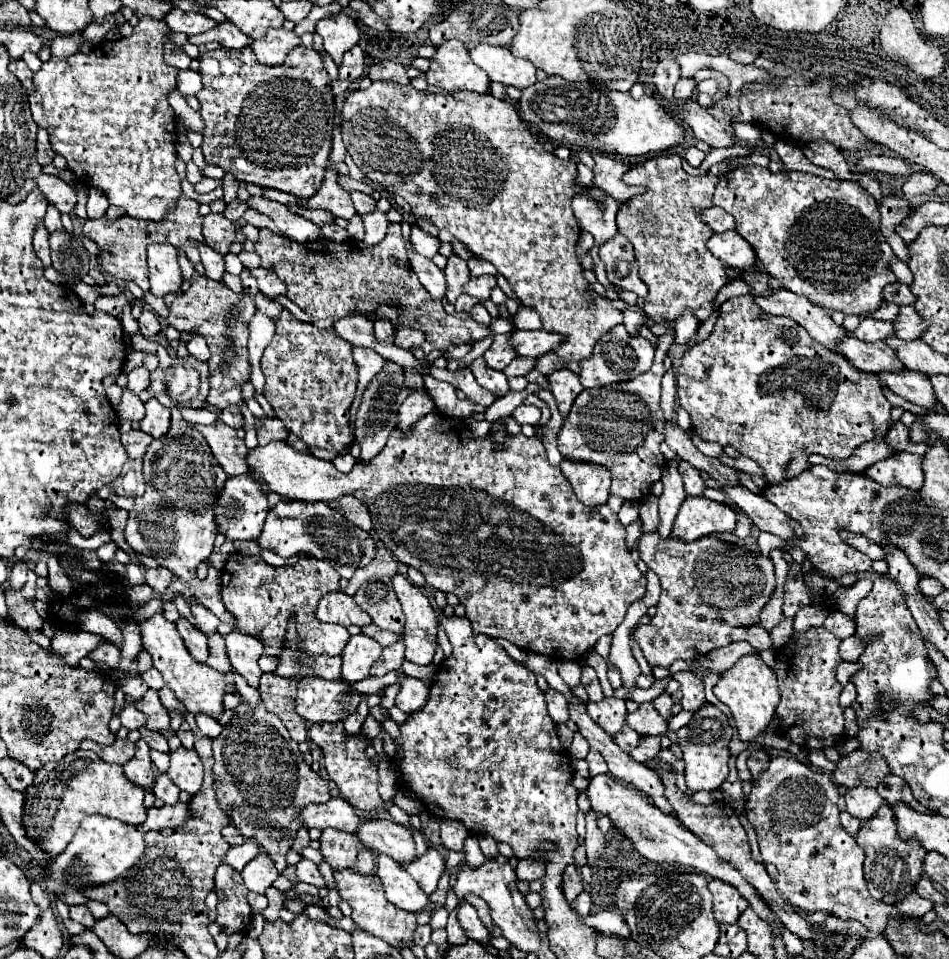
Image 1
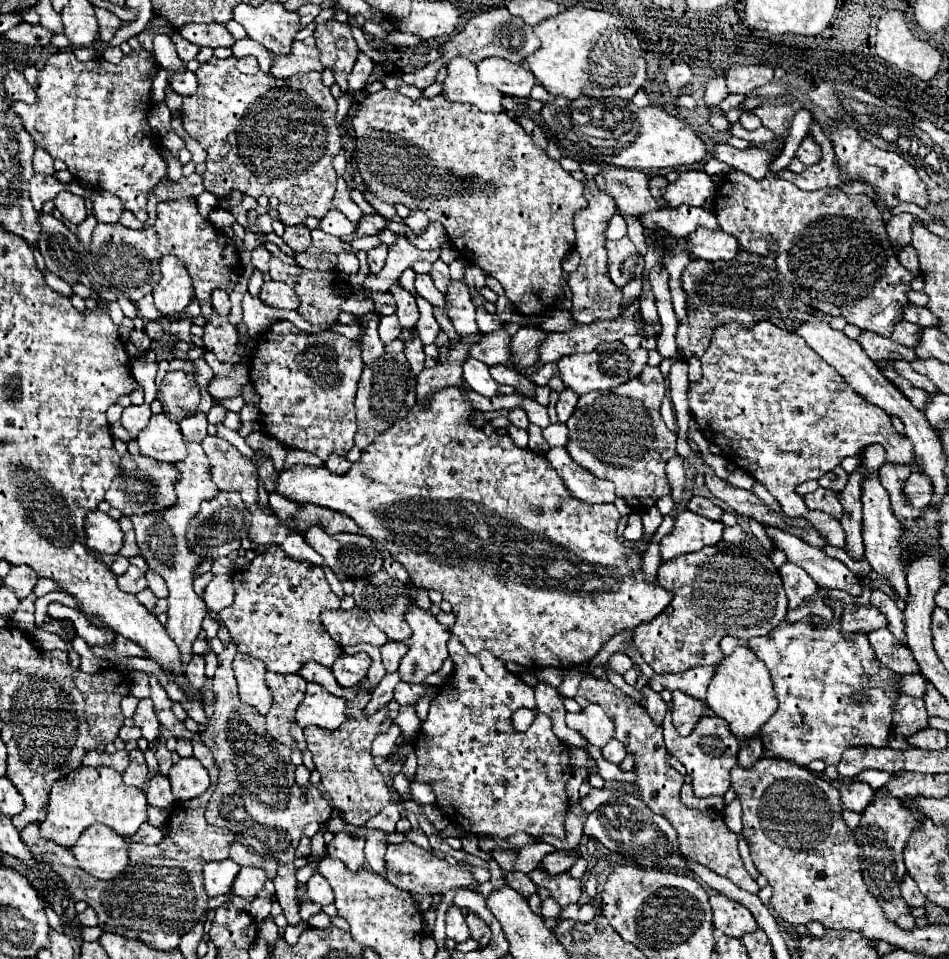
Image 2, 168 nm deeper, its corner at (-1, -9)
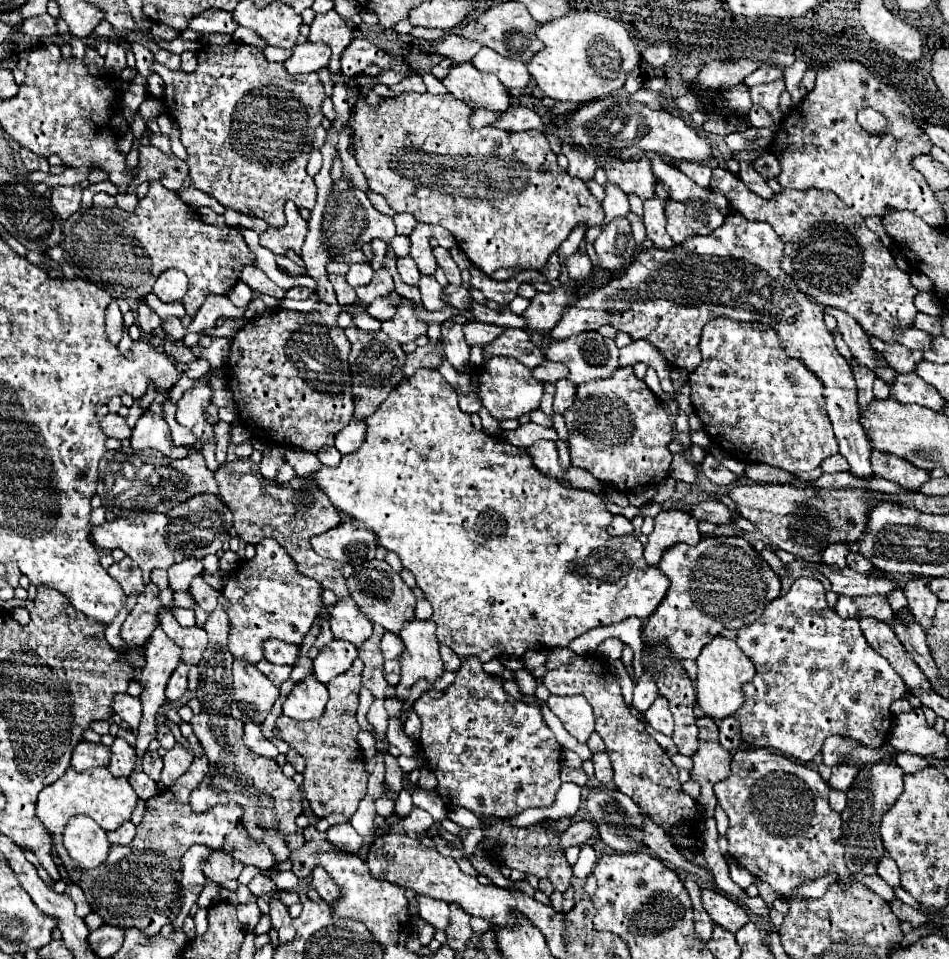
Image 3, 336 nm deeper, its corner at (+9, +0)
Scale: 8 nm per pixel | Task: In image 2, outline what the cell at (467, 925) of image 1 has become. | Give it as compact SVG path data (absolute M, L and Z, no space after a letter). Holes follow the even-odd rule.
M450 906L446 912L446 936L454 942L466 942L470 938L466 920L456 906Z

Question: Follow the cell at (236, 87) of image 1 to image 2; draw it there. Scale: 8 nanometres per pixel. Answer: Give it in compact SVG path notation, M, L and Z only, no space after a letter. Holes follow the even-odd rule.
M246 56L246 58L210 58L208 62L200 64L200 68L196 70L196 76L198 76L198 90L196 94L190 94L190 96L184 96L184 102L182 102L182 122L184 122L184 128L186 132L198 140L202 144L202 148L208 152L208 158L206 158L206 172L204 172L204 188L214 194L218 200L222 198L228 198L234 190L240 192L240 194L246 194L246 196L276 196L280 200L278 204L278 220L284 224L284 226L296 226L300 222L304 222L308 216L314 216L314 218L324 218L326 212L330 210L330 202L334 198L334 192L336 192L336 172L332 168L332 158L334 154L338 154L338 150L342 148L342 138L340 138L340 130L338 130L338 124L334 122L334 114L336 114L336 100L332 98L330 94L330 88L326 88L322 84L322 78L318 72L310 72L310 74L298 74L298 76L292 76L292 78L286 78L286 80L280 80L280 78L274 78L272 74L264 74L260 68L258 68L258 60L254 56Z

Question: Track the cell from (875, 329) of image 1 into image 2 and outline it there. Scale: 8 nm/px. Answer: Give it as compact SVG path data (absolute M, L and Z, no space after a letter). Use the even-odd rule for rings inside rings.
M864 332L858 338L858 342L872 360L908 360L908 362L914 362L918 358L912 348L902 346L890 338L882 338L874 332Z

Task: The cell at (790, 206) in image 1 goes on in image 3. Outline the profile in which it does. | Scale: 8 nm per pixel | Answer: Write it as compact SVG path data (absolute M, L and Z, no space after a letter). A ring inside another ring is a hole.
M722 167L712 171L710 189L724 195L732 209L748 221L766 221L774 227L786 245L780 263L782 269L812 301L852 315L868 335L886 343L898 341L886 313L898 317L904 325L912 325L914 315L918 313L914 307L914 295L918 291L910 283L908 273L894 265L892 253L866 227L864 217L842 205L836 193L822 189L782 189L780 193L774 193L772 199L762 199L752 193L736 173Z

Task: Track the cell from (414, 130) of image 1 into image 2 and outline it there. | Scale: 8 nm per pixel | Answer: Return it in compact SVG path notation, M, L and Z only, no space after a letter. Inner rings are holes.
M384 88L358 104L352 128L356 132L354 160L368 190L388 204L404 204L438 220L460 256L494 276L520 314L532 316L554 308L556 296L564 294L562 258L574 250L572 218L586 206L584 182L574 180L556 160L548 158L522 126L506 112L484 114L472 104L448 102L444 96L410 100Z

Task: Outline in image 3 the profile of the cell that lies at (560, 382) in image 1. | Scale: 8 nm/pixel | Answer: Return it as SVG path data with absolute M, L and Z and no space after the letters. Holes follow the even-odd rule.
M560 379L556 383L556 395L554 395L554 413L564 413L572 401L574 401L574 393L576 393L576 385L568 379Z

